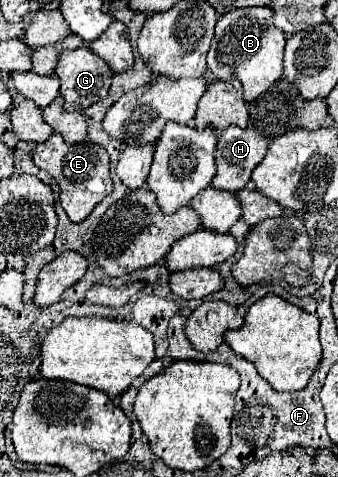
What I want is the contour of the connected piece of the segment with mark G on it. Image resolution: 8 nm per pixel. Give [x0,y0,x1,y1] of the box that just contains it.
[56,46,114,112]

